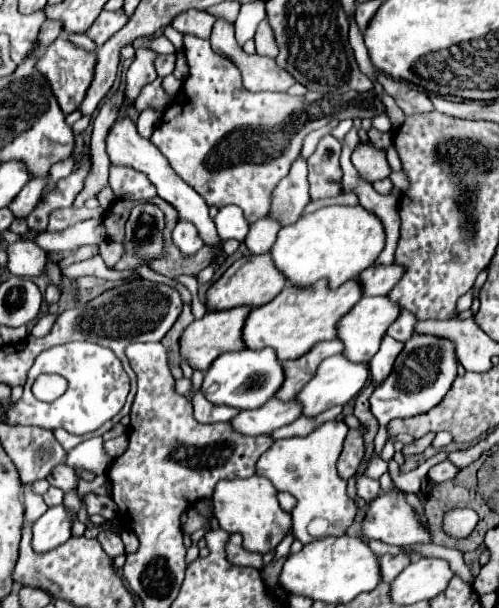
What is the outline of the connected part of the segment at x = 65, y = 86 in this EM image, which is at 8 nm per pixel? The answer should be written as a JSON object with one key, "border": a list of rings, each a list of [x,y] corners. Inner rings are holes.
{"border":[[[55,39],[47,49],[45,53],[37,59],[37,71],[49,81],[51,85],[51,91],[61,107],[61,111],[65,115],[73,113],[79,103],[83,101],[85,97],[85,91],[89,87],[89,81],[93,81],[93,65],[95,65],[95,55],[93,53],[87,53],[79,47],[75,47],[71,41],[67,39]]]}

